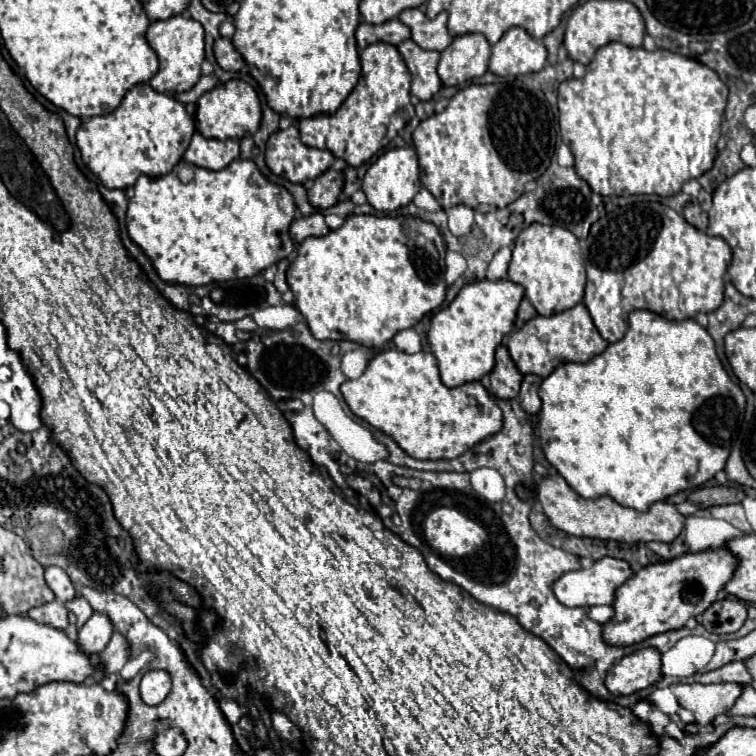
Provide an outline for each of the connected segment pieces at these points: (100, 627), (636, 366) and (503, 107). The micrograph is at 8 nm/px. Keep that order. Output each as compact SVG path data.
M94 613L78 631L78 645L80 651L86 655L98 655L100 651L104 651L104 647L108 645L108 639L112 637L114 627L110 623L110 619L106 615Z
M636 309L630 313L626 335L620 341L608 345L608 349L604 353L592 357L586 363L564 363L564 365L556 367L556 371L552 371L542 381L540 399L542 399L542 409L538 413L538 435L540 435L542 451L544 451L546 459L550 461L550 465L556 467L556 471L566 479L566 483L580 497L596 499L596 497L608 495L614 501L618 501L620 505L632 507L636 511L648 511L648 507L656 501L668 499L670 495L684 491L684 489L700 487L702 483L712 479L718 471L722 471L726 465L726 459L732 451L732 435L736 431L738 421L744 415L744 405L746 405L746 397L744 397L742 389L728 377L726 369L722 367L722 363L716 355L714 341L704 327L700 327L694 319L670 321L670 319L666 319L658 313L646 311L646 309Z
M530 75L490 85L472 83L460 89L442 113L434 113L432 117L422 119L416 131L412 133L420 163L420 181L444 209L460 203L472 209L476 209L478 205L510 205L524 193L526 183L536 181L548 169L550 155L554 153L554 139L556 133L552 109L540 85Z

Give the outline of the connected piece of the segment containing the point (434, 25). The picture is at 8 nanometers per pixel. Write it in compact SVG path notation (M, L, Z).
M406 9L398 15L398 19L410 27L412 39L424 47L434 51L444 51L452 43L452 35L446 29L448 13L442 11L434 21L428 19L420 9Z

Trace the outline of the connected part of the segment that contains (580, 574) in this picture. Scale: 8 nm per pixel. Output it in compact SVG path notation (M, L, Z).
M604 557L600 561L596 561L590 569L578 569L578 571L570 571L564 573L556 583L554 583L554 595L556 599L566 605L566 607L594 607L594 605L610 605L614 603L614 595L616 589L628 581L634 575L632 567L628 561L624 559L616 559L616 557Z

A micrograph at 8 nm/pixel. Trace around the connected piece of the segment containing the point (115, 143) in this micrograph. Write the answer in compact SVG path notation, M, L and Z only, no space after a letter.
M140 83L126 93L112 113L82 119L76 145L84 165L108 189L128 189L140 175L158 177L170 173L188 149L194 129L194 119L188 115L184 103L154 91L148 83Z

